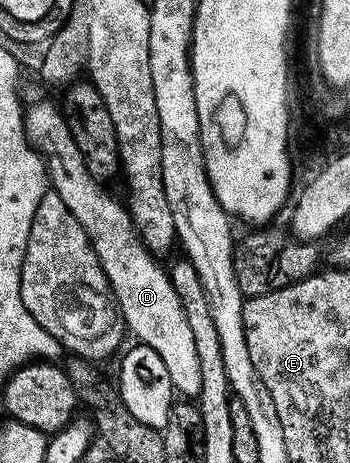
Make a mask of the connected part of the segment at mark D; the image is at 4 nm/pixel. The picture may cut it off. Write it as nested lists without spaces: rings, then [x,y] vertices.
[[[34,102],[31,106],[29,103],[24,113],[26,138],[42,157],[53,193],[64,200],[64,208],[68,208],[80,228],[84,228],[108,280],[109,293],[117,305],[125,329],[129,333],[131,330],[139,343],[156,350],[168,368],[171,384],[183,399],[197,399],[200,392],[200,360],[196,357],[196,339],[192,337],[188,316],[184,316],[180,296],[176,296],[176,288],[172,288],[167,267],[158,263],[161,261],[150,253],[139,238],[129,209],[123,203],[121,206],[106,191],[109,189],[103,183],[92,180],[88,164],[84,164],[84,156],[80,156],[80,148],[76,148],[76,140],[72,140],[66,115],[55,103],[54,106],[50,102]]]

